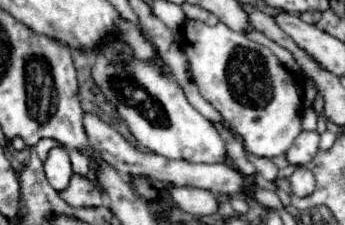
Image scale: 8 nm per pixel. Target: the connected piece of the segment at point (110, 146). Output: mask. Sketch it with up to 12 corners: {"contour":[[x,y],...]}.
{"contour":[[84,113],[96,153],[122,175],[240,195],[242,175],[222,163],[172,161],[130,145]]}

